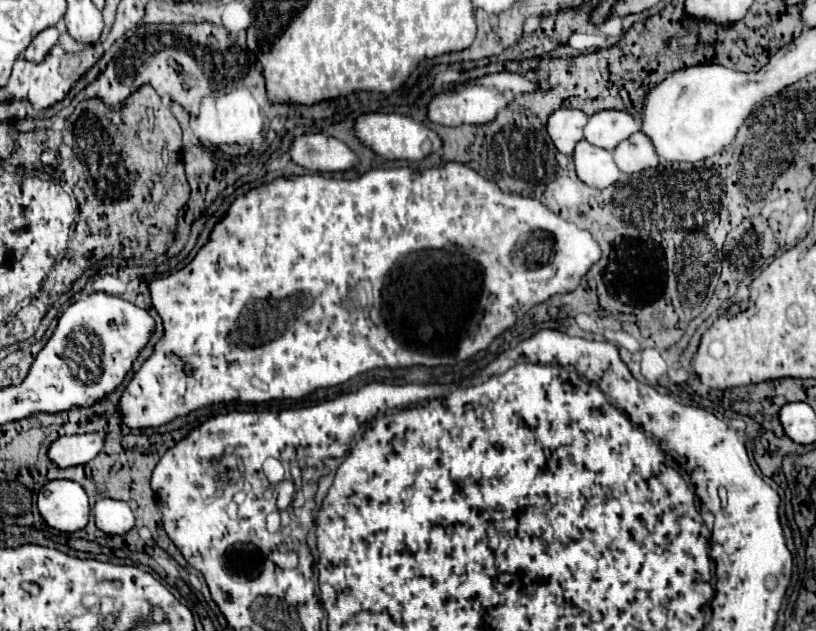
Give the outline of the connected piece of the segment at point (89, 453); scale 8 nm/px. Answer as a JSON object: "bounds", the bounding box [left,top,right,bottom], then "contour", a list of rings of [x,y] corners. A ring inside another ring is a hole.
{"bounds":[48,432,104,468],"contour":[[[96,432],[80,436],[62,436],[50,446],[48,456],[60,468],[68,468],[94,460],[102,448],[104,448],[104,436]]]}

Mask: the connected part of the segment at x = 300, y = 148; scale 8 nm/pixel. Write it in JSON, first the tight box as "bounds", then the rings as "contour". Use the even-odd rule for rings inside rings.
{"bounds":[290,134,358,172],"contour":[[[304,134],[294,140],[290,156],[310,172],[346,172],[358,156],[340,140],[326,134]]]}

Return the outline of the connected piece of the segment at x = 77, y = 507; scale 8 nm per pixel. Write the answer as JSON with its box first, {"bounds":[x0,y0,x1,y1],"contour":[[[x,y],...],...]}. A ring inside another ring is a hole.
{"bounds":[38,480,90,532],"contour":[[[52,480],[38,492],[38,510],[48,526],[76,532],[88,524],[90,504],[84,488],[72,480]]]}

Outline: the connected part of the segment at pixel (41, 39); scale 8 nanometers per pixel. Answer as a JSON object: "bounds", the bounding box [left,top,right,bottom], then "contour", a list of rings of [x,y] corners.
{"bounds":[24,28,60,64],"contour":[[[46,28],[44,32],[40,32],[40,34],[30,42],[30,46],[24,50],[24,58],[26,58],[28,62],[40,64],[40,60],[44,60],[44,56],[56,46],[58,36],[60,36],[60,32],[58,32],[56,28]]]}

